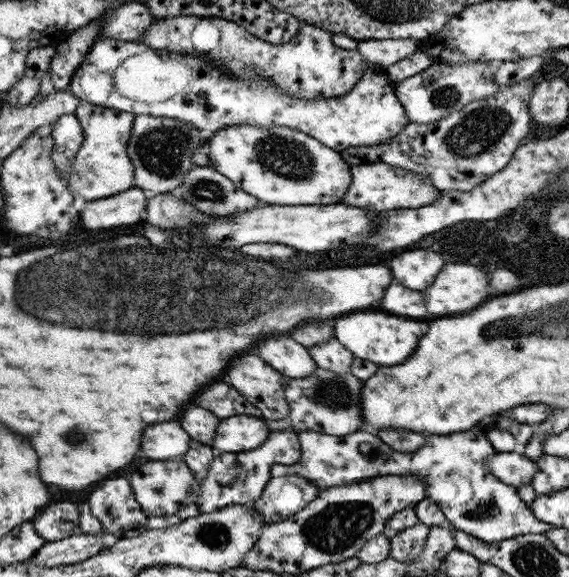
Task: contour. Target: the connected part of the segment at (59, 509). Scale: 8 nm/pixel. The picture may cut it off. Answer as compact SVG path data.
M65 499L61 503L51 502L51 505L47 505L39 517L33 519L33 524L48 542L62 540L82 532L82 529L79 529L77 505Z

